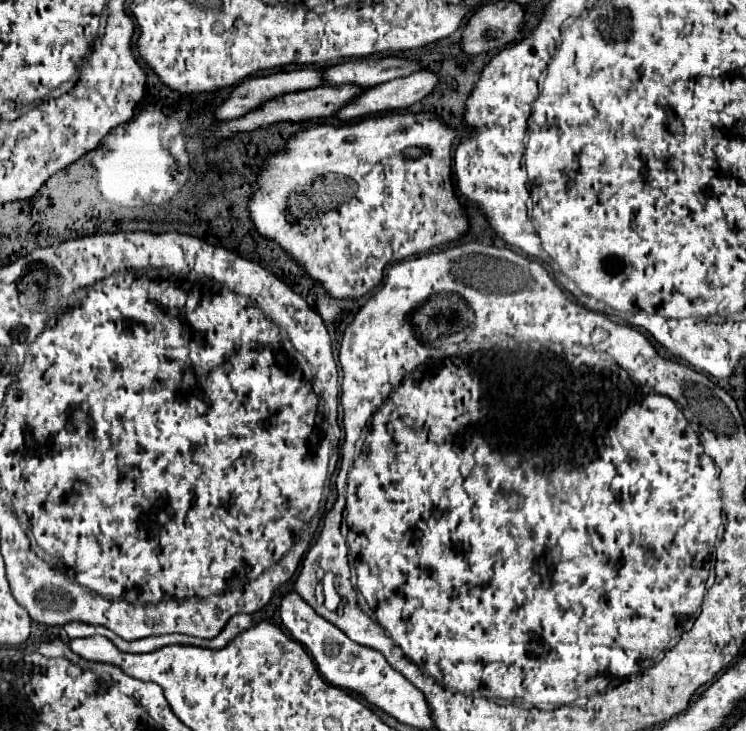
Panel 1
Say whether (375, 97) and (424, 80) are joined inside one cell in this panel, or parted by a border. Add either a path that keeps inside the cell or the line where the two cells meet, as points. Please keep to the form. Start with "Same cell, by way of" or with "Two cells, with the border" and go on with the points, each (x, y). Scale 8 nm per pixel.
Same cell, by way of (400, 99)

